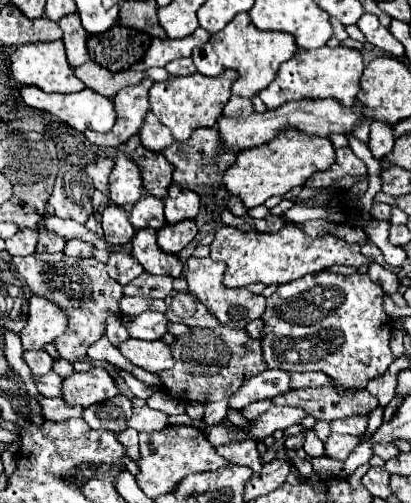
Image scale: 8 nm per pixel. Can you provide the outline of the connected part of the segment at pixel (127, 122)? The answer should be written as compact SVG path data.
M143 78L141 84L137 86L131 86L131 88L125 88L121 90L113 102L115 102L115 110L117 110L117 122L115 126L109 130L109 132L95 132L95 130L85 130L85 136L91 144L95 146L105 146L105 148L117 148L119 144L125 144L133 134L137 134L145 122L145 114L149 112L149 88L153 86L153 80L151 78Z

